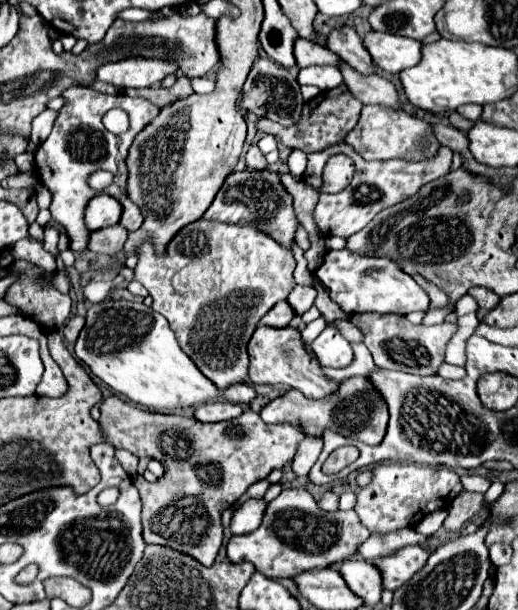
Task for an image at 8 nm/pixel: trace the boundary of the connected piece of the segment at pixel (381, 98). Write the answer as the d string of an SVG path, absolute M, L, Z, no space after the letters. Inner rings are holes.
M345 61L339 63L339 71L343 75L345 85L349 87L349 91L363 103L363 105L387 105L387 107L399 107L397 103L397 89L391 81L379 77L379 75L371 75L371 77L363 77L359 75L351 65L347 65Z

